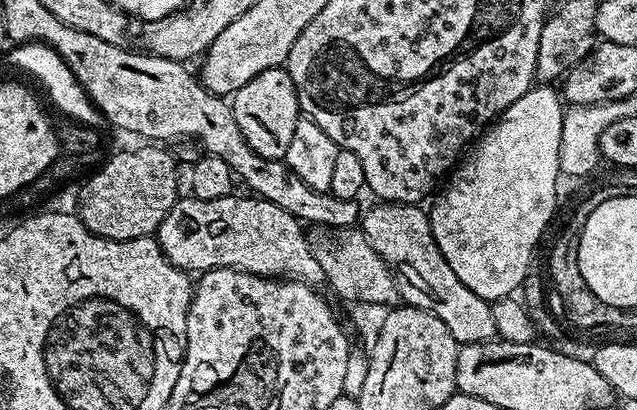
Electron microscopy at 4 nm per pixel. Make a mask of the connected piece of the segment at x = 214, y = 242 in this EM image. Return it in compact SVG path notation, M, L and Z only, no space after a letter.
M233 195L209 201L177 200L154 234L166 259L170 259L174 267L185 271L196 269L197 274L204 273L207 269L242 269L259 277L295 279L313 287L323 286L324 272L318 263L313 246L308 246L308 241L304 238L305 226L302 222L294 215L290 215L290 211L282 211L282 207L274 203L259 200L252 195L247 196Z

